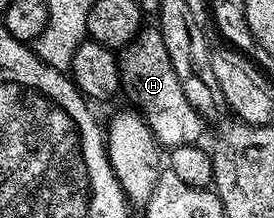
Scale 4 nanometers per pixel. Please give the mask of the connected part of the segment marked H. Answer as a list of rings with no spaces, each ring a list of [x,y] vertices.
[[[157,27],[147,28],[140,28],[139,34],[118,54],[122,88],[125,93],[127,89],[128,99],[136,105],[132,106],[147,122],[160,146],[196,144],[205,128],[203,116],[185,99],[185,91],[181,91],[181,82],[177,80],[177,71],[173,71],[161,31]]]

